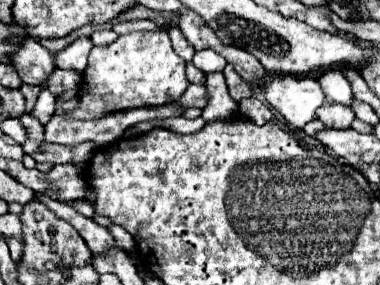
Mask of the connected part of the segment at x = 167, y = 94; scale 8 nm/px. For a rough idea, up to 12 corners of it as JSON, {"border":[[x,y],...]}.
{"border":[[166,30],[92,48],[80,106],[92,120],[171,104],[189,85]]}

